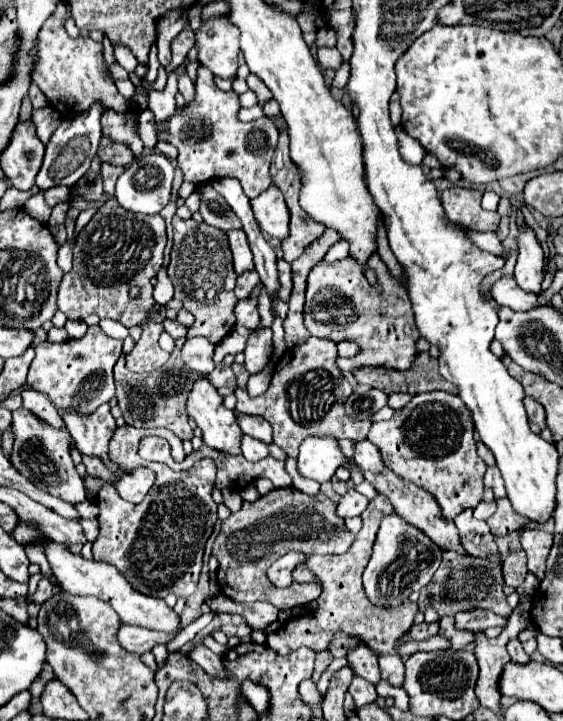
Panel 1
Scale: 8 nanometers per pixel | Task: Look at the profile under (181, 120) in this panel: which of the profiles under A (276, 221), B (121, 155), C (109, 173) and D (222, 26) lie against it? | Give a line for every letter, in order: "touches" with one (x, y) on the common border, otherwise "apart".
A: touches (261, 193)
B: apart
C: apart
D: touches (208, 69)

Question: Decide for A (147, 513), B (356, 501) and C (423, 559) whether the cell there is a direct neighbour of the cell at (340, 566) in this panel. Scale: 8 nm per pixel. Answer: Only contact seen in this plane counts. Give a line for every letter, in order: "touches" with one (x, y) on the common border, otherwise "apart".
A: apart
B: touches (364, 509)
C: touches (368, 563)

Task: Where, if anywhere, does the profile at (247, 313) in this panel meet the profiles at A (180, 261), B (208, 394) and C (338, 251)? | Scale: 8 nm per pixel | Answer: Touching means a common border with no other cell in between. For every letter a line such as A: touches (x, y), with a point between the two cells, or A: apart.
A: touches (234, 312)
B: apart
C: apart

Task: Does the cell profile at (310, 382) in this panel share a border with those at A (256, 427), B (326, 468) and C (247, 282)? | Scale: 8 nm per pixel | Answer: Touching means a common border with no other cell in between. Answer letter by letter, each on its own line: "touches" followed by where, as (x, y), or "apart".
A: touches (263, 420)
B: touches (328, 437)
C: apart

